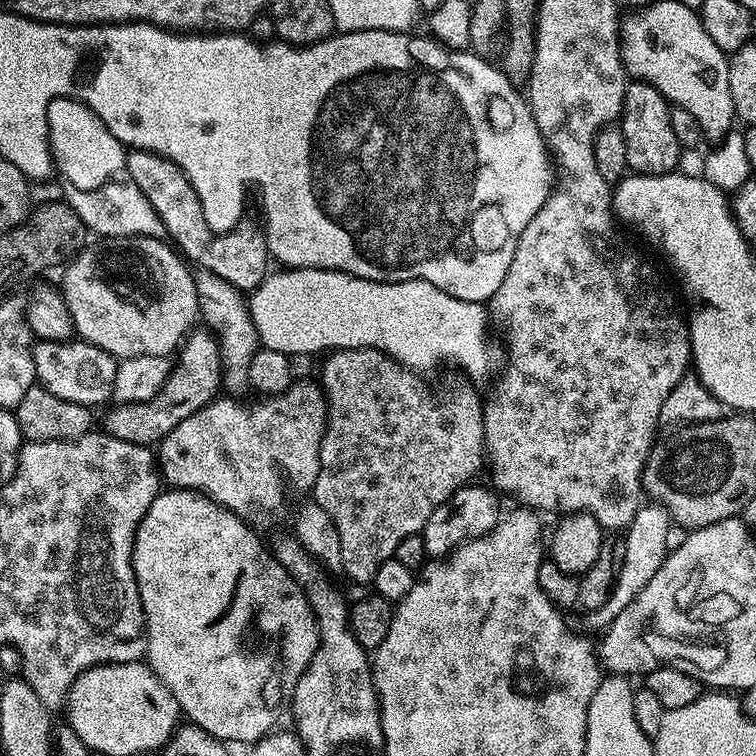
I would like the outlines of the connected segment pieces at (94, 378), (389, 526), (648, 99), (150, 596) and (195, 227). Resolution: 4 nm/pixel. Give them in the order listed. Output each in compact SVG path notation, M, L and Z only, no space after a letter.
M79 338L71 342L59 340L41 340L32 349L36 378L39 387L50 390L50 394L58 394L58 398L66 398L66 402L78 402L89 406L97 406L103 400L112 400L114 374L118 363L117 357L103 352L98 346Z
M341 348L333 351L327 357L324 369L318 377L319 383L324 389L324 398L328 401L328 428L324 431L322 446L320 447L320 469L314 489L314 502L330 514L334 526L338 530L338 542L342 542L342 566L343 575L349 576L356 584L371 585L374 574L378 574L378 566L382 562L393 559L398 550L398 542L402 538L423 533L426 522L446 498L450 498L460 488L469 483L468 480L481 467L486 464L486 453L484 450L484 404L479 400L477 394L472 390L473 385L464 382L461 388L452 388L445 396L435 396L432 388L427 384L421 373L412 371L397 362L392 356L380 352L377 348Z
M643 82L629 83L624 95L624 110L618 121L618 127L626 138L626 158L629 169L642 176L664 176L667 172L675 172L681 167L682 149L678 138L674 138L674 129L670 127L670 105L666 97L654 86Z
M175 488L161 491L154 498L150 510L142 518L136 531L136 541L132 547L132 569L138 582L138 594L144 607L144 627L146 629L146 663L153 674L170 690L178 702L181 713L191 723L197 724L206 734L215 740L236 744L251 745L269 735L277 727L276 719L280 716L280 703L291 697L298 678L306 670L310 658L314 658L320 644L320 631L316 625L316 615L308 604L303 588L276 560L271 551L264 549L264 544L247 528L245 521L216 504L200 492L191 492L189 488Z
M132 150L128 152L128 169L130 178L138 182L138 190L146 194L150 206L154 206L158 218L162 218L165 233L169 237L172 235L171 243L189 265L230 282L230 286L240 289L244 294L251 293L269 275L268 243L259 223L241 222L229 232L214 233L210 226L206 226L202 206L186 174L182 174L174 162L164 156L155 156L152 152Z

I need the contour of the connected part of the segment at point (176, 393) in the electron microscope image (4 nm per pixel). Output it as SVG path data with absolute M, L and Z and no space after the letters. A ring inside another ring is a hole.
M193 331L185 339L160 393L150 402L112 406L104 416L103 431L114 438L122 438L122 442L156 446L170 434L170 430L174 430L174 426L178 426L178 422L186 422L190 414L217 399L222 388L220 347L211 331L203 331Z

